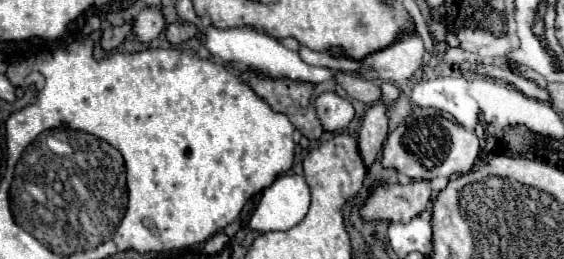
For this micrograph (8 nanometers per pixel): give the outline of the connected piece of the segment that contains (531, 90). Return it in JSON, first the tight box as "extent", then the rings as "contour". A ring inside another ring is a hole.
{"extent":[502,72,548,100],"contour":[[[502,72],[504,76],[502,78],[506,78],[506,80],[510,80],[522,94],[526,94],[528,98],[536,98],[536,100],[548,100],[548,92],[546,90],[542,90],[542,88],[538,88],[534,82],[530,82],[530,80],[524,80],[524,78],[520,78],[520,76],[516,76],[516,74],[512,74],[512,72]]]}

